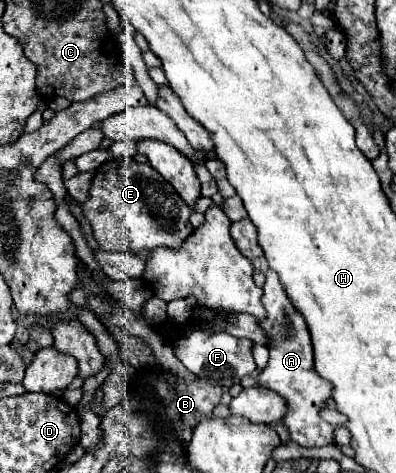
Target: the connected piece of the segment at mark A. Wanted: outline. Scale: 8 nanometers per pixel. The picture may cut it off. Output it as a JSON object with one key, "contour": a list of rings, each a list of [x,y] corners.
{"contour":[[[262,259],[252,261],[256,269],[266,271],[266,285],[264,285],[264,295],[262,295],[262,305],[268,311],[268,319],[262,321],[260,325],[264,327],[270,343],[270,361],[266,369],[260,371],[258,375],[258,385],[277,391],[288,405],[288,415],[284,417],[284,423],[288,425],[290,439],[302,447],[322,447],[334,443],[334,427],[324,421],[322,427],[322,417],[320,411],[326,407],[326,401],[332,397],[332,383],[322,379],[316,369],[314,369],[314,357],[312,357],[312,341],[310,333],[306,327],[304,317],[296,311],[296,307],[290,303],[278,273],[268,269],[268,265]]]}

